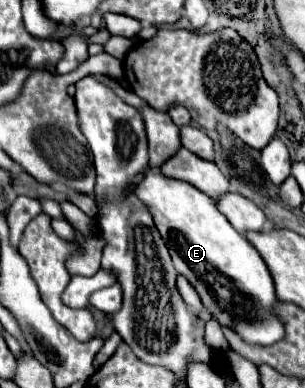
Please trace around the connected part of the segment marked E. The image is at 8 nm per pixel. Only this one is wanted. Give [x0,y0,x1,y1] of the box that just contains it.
[133,167,285,345]

